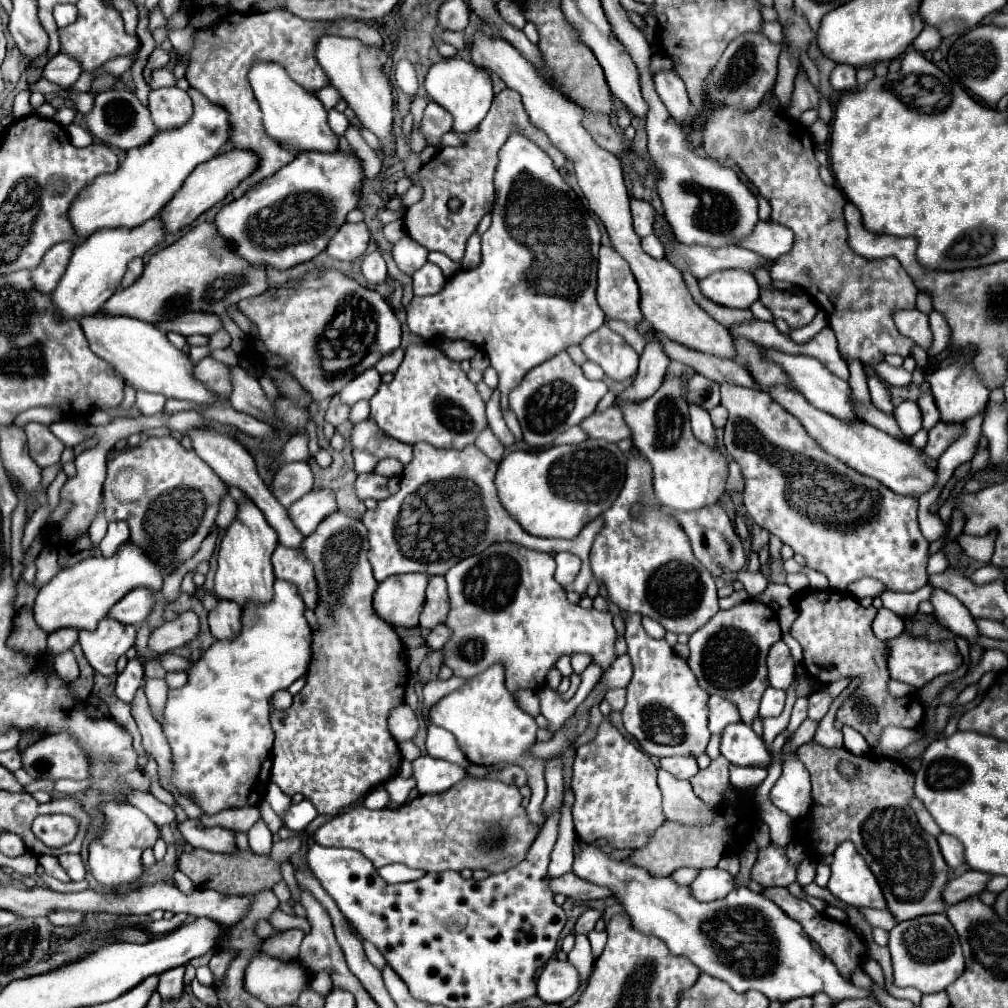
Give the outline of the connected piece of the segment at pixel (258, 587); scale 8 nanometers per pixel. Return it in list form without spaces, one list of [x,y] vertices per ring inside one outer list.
[[[244,494],[242,502],[238,502],[238,514],[234,522],[226,528],[220,542],[216,584],[212,594],[234,600],[240,606],[244,606],[248,600],[258,600],[258,602],[270,600],[272,584],[276,580],[274,570],[270,566],[270,558],[276,546],[278,546],[276,530],[266,522],[262,510],[252,502],[252,498]]]

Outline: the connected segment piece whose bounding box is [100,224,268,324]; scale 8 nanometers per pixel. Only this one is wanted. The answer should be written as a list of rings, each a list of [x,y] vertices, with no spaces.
[[[200,224],[178,242],[152,254],[142,276],[132,286],[116,290],[100,312],[106,316],[130,316],[150,324],[168,322],[188,312],[212,312],[222,314],[222,322],[226,322],[230,320],[226,304],[260,296],[266,288],[264,268],[254,268],[238,258],[226,240],[216,234],[214,224]]]

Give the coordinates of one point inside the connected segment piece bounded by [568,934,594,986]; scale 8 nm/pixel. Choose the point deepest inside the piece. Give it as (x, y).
(581, 958)

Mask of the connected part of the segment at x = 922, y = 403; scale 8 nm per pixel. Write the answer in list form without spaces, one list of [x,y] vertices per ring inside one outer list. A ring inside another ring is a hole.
[[[930,392],[920,394],[920,398],[916,400],[916,404],[918,404],[918,406],[920,406],[920,410],[922,410],[924,428],[926,428],[926,430],[930,430],[930,428],[940,420],[940,412],[938,412],[938,408],[936,408],[936,402],[934,402],[932,394],[930,394]]]

